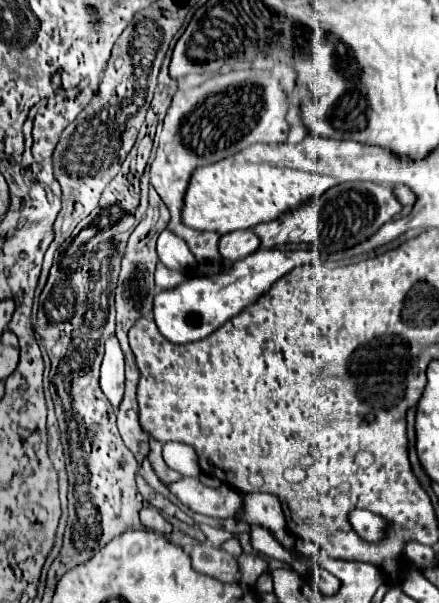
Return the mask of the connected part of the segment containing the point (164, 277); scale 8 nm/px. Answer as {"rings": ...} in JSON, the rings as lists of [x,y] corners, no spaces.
{"rings":[[[164,264],[156,266],[156,286],[158,288],[174,288],[176,284],[182,283],[188,278],[187,273],[170,270]]]}

